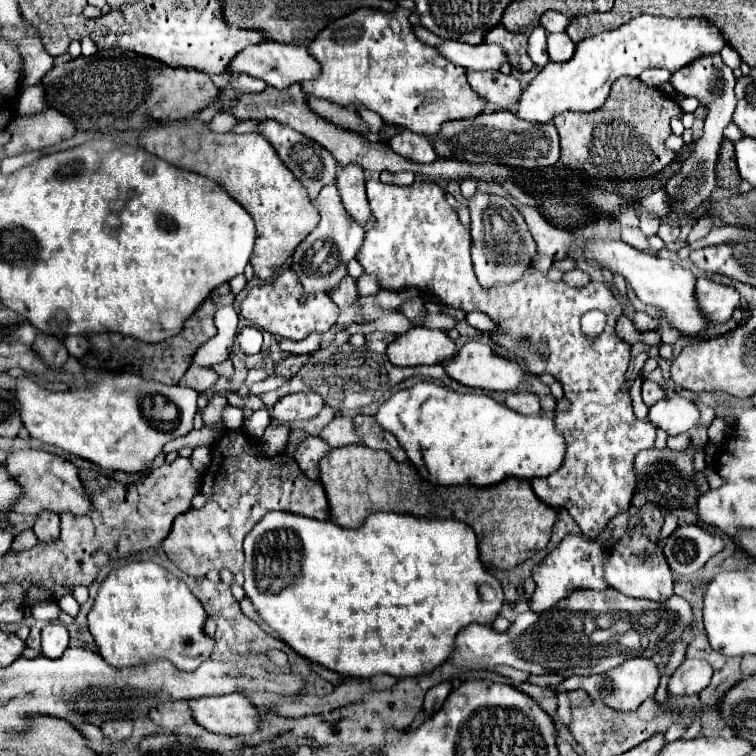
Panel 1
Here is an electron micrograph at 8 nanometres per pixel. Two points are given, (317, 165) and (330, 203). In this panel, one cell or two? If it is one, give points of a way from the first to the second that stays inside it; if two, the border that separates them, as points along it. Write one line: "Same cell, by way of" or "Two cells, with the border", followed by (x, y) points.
Two cells, with the border (313, 200), (318, 196), (318, 193), (327, 184), (329, 184), (329, 182), (335, 183)

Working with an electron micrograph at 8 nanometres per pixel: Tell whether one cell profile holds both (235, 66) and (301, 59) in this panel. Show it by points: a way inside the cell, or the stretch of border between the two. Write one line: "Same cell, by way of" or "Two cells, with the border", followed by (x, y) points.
Same cell, by way of (266, 48)

